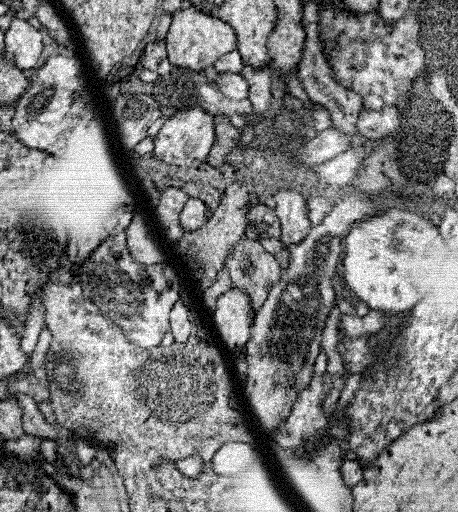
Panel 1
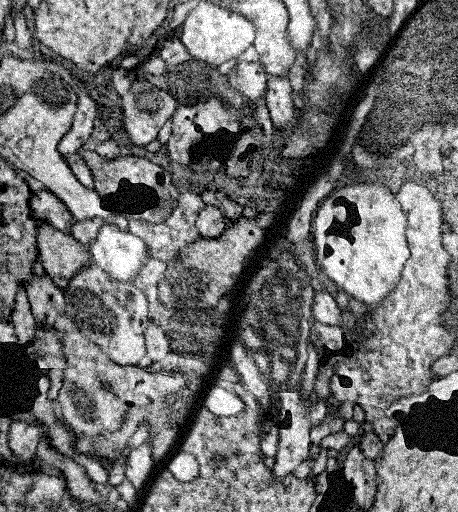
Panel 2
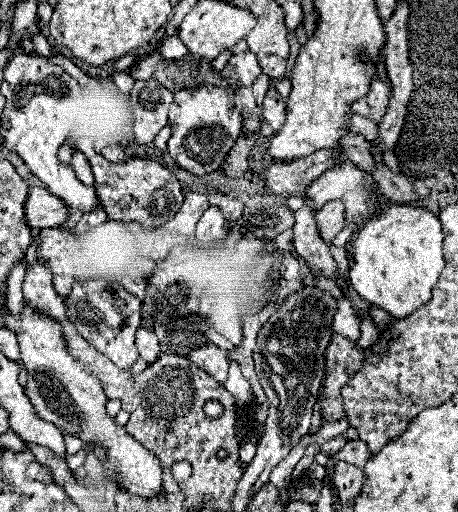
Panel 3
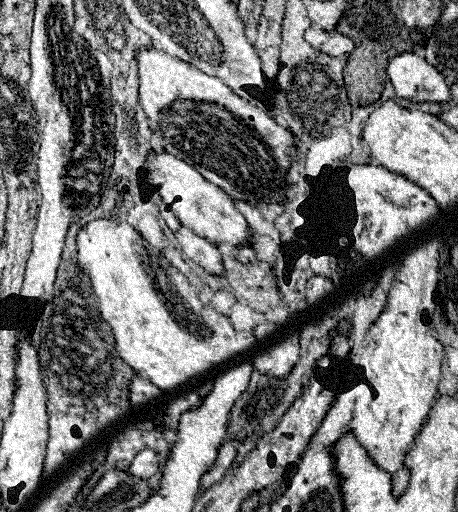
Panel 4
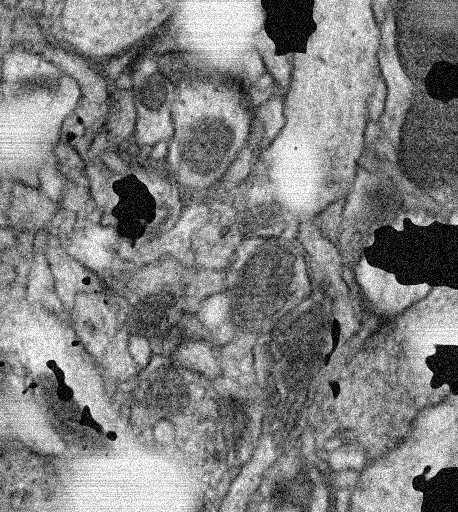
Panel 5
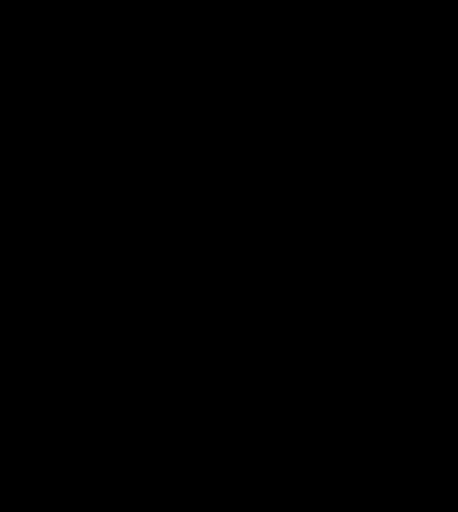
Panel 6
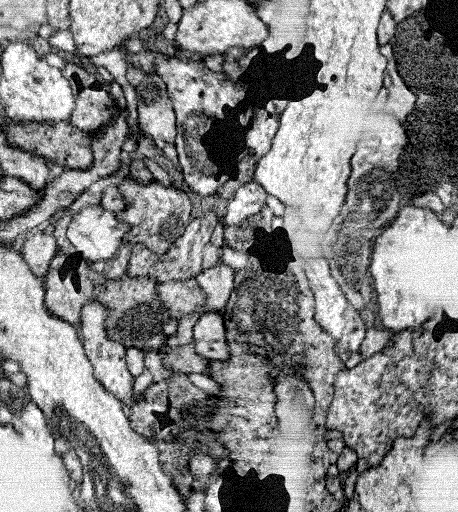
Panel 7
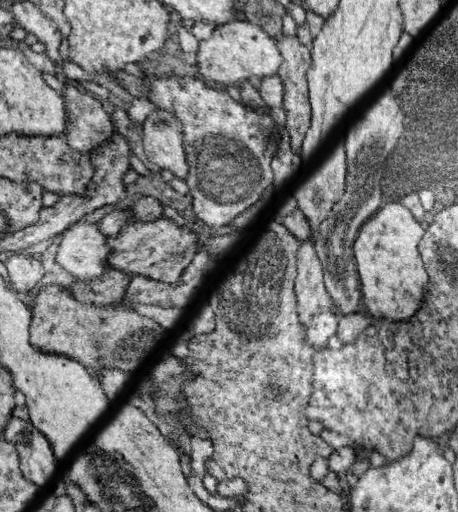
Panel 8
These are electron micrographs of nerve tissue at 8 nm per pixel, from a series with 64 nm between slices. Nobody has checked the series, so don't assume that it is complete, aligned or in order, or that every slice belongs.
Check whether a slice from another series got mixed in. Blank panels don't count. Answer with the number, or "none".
4

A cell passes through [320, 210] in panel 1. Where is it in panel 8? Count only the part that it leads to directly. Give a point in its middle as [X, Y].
[296, 225]

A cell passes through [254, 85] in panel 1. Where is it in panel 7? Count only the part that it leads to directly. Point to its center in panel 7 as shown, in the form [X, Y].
[261, 133]

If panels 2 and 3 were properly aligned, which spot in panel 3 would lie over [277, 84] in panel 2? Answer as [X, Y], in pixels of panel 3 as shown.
[273, 77]

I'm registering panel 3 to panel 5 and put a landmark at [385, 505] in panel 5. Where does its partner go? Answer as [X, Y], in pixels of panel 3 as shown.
[385, 502]

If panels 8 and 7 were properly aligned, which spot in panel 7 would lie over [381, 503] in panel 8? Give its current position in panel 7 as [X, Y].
[367, 508]

